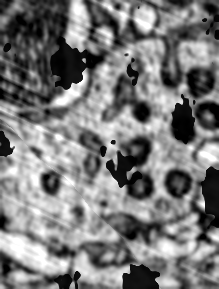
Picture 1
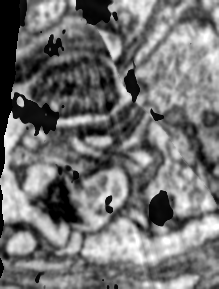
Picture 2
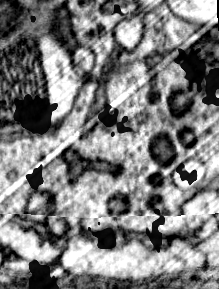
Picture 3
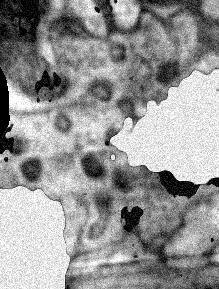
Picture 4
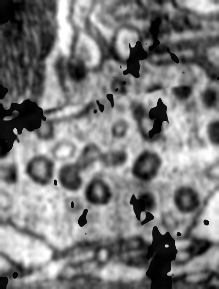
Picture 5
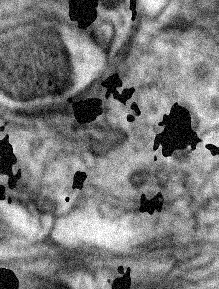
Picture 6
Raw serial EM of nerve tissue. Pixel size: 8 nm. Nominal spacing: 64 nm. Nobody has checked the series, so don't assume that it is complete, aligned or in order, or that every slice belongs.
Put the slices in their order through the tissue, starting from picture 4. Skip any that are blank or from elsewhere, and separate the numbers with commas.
4, 5, 1, 3, 6, 2

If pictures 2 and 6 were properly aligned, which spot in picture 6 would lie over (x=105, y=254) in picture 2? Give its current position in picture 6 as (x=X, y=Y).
(x=75, y=235)

